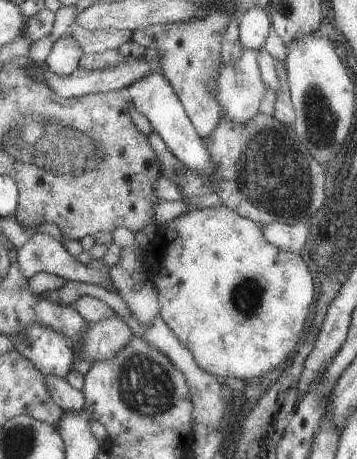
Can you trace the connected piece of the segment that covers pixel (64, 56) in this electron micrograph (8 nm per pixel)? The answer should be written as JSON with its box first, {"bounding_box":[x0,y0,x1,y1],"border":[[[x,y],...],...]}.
{"bounding_box":[45,35,83,75],"border":[[[72,35],[62,36],[48,54],[45,61],[46,69],[56,75],[70,75],[79,67],[83,55],[80,43]]]}

